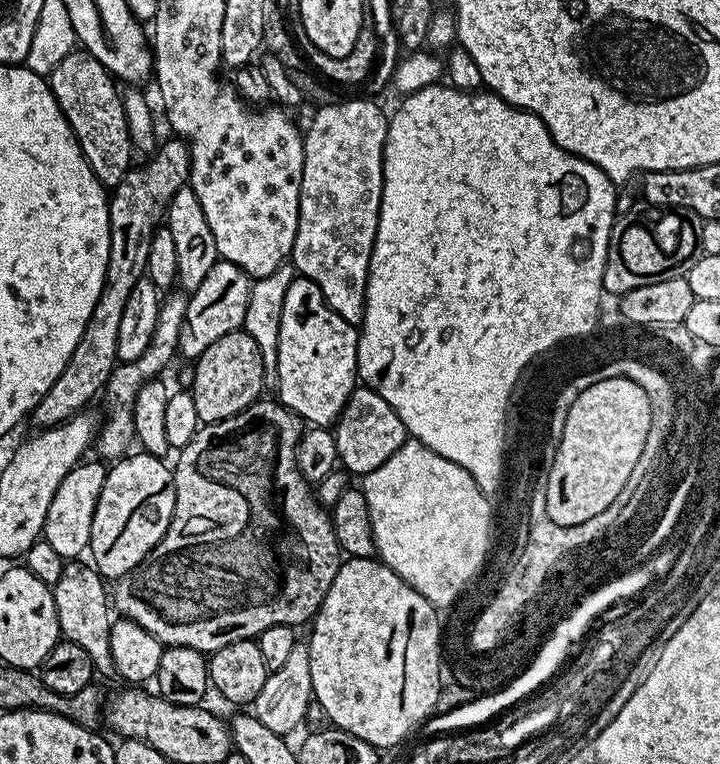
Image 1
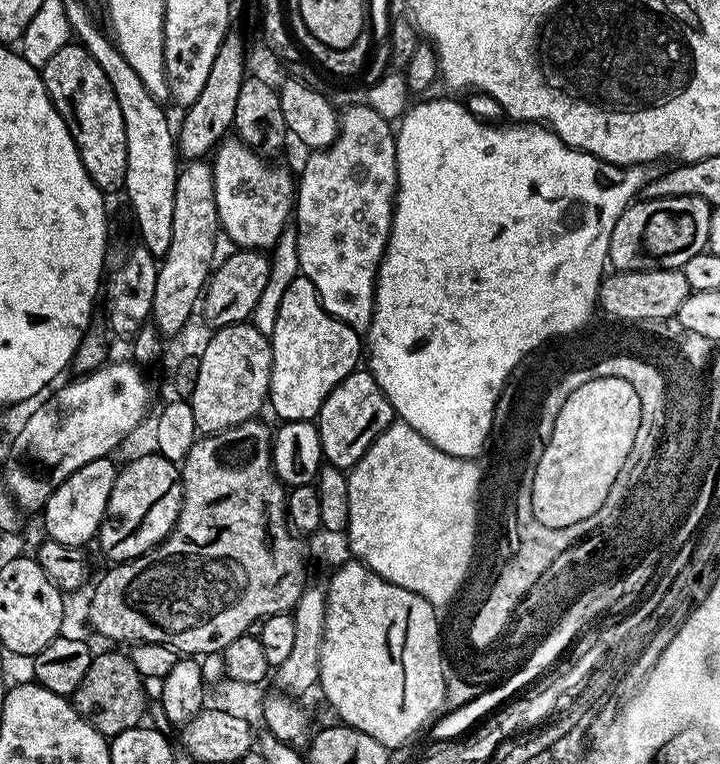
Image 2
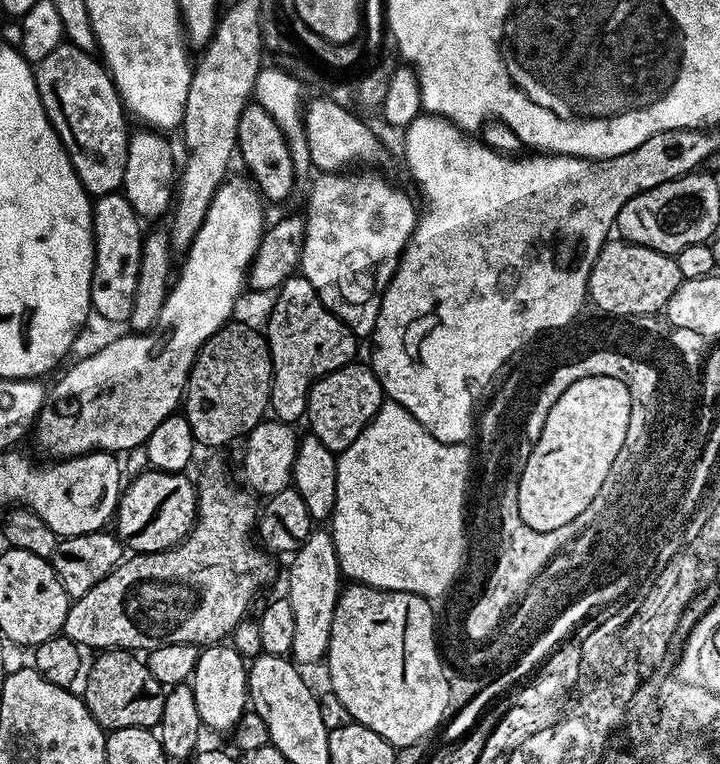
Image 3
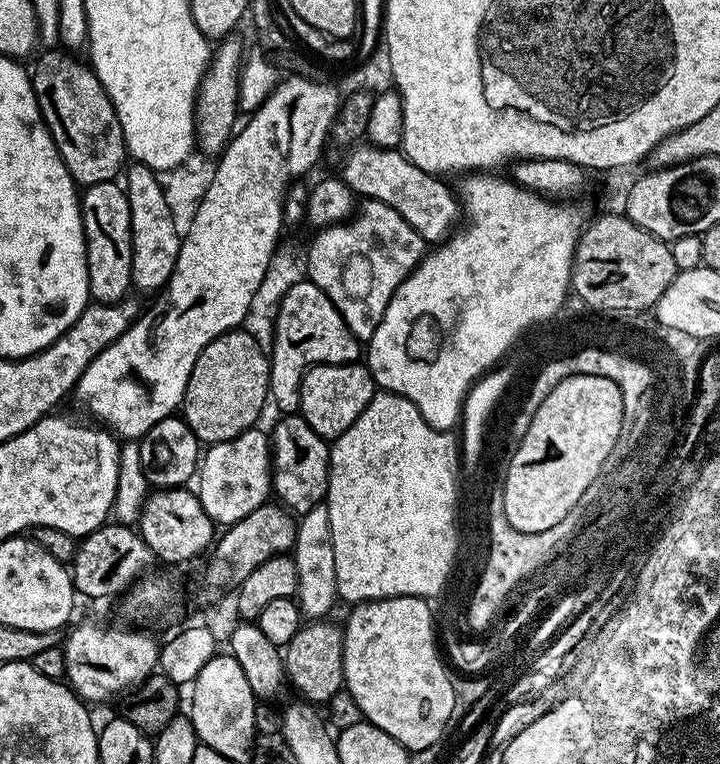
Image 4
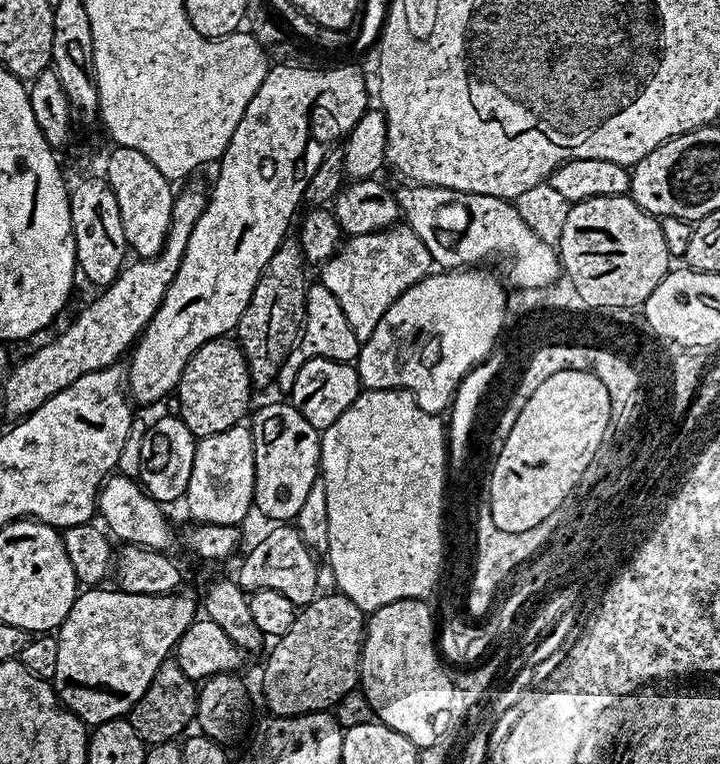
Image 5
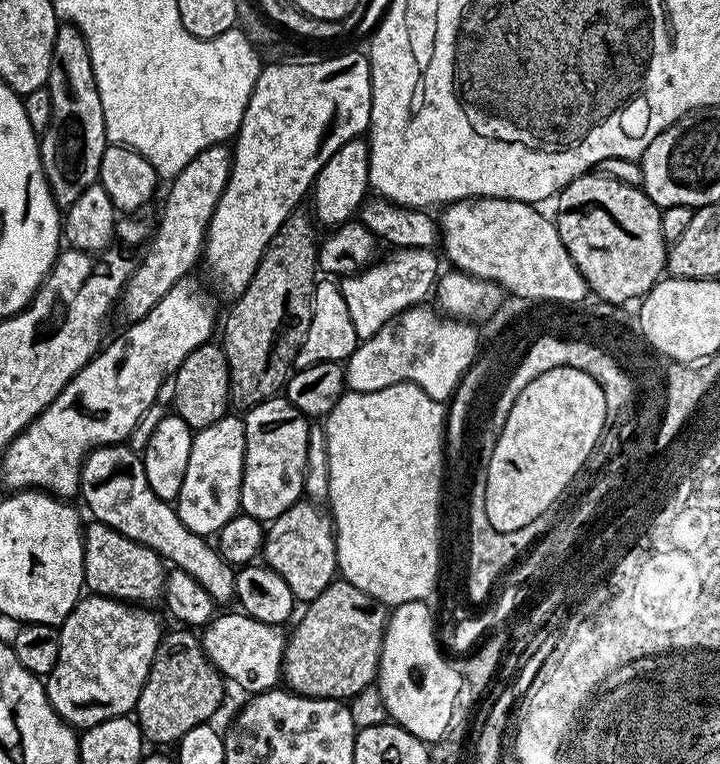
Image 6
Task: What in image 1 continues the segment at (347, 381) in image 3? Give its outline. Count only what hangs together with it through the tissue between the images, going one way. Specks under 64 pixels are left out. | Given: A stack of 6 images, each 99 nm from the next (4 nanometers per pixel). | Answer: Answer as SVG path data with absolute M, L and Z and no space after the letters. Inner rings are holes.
M367 386L352 389L340 419L334 425L334 435L339 463L352 474L367 474L378 470L378 466L382 466L382 462L386 462L386 458L390 458L390 454L397 452L409 439L408 429L390 402L386 402L386 398Z

